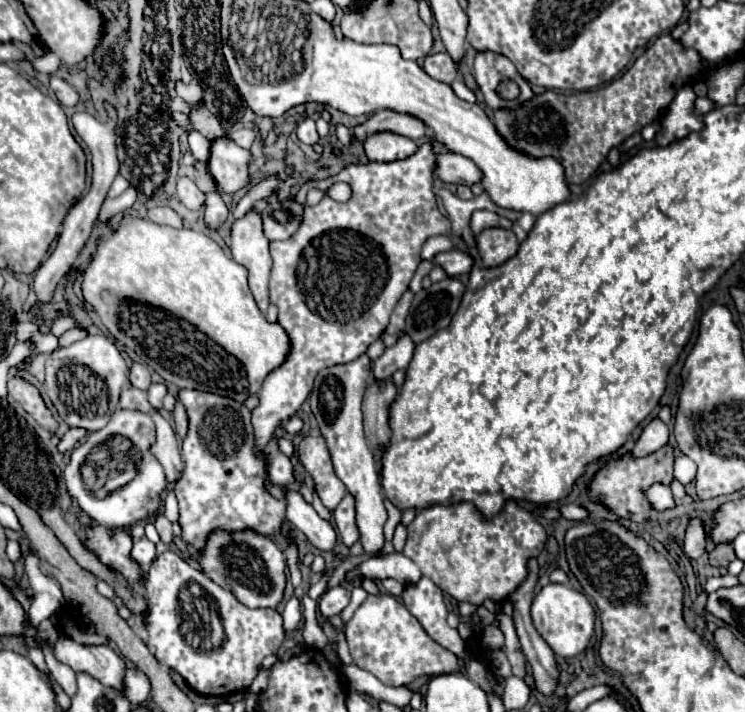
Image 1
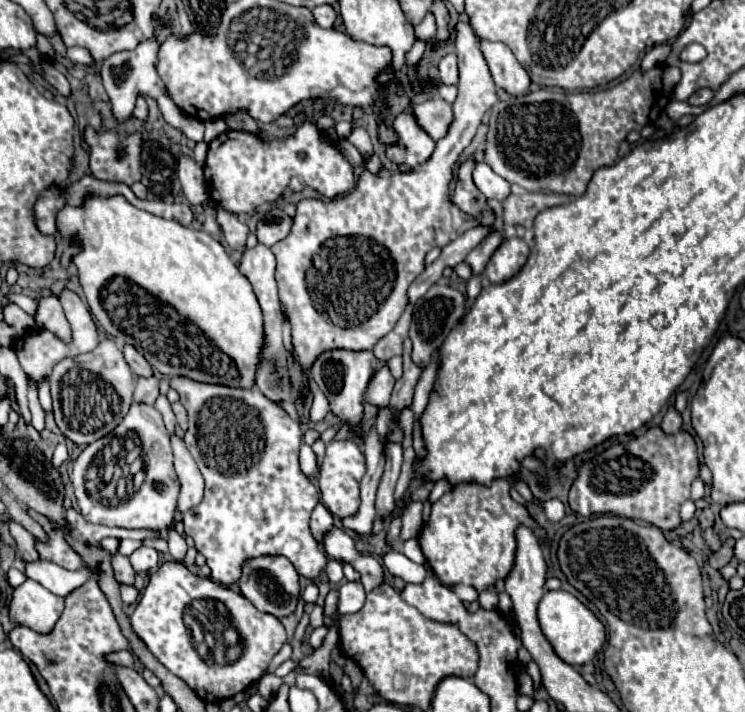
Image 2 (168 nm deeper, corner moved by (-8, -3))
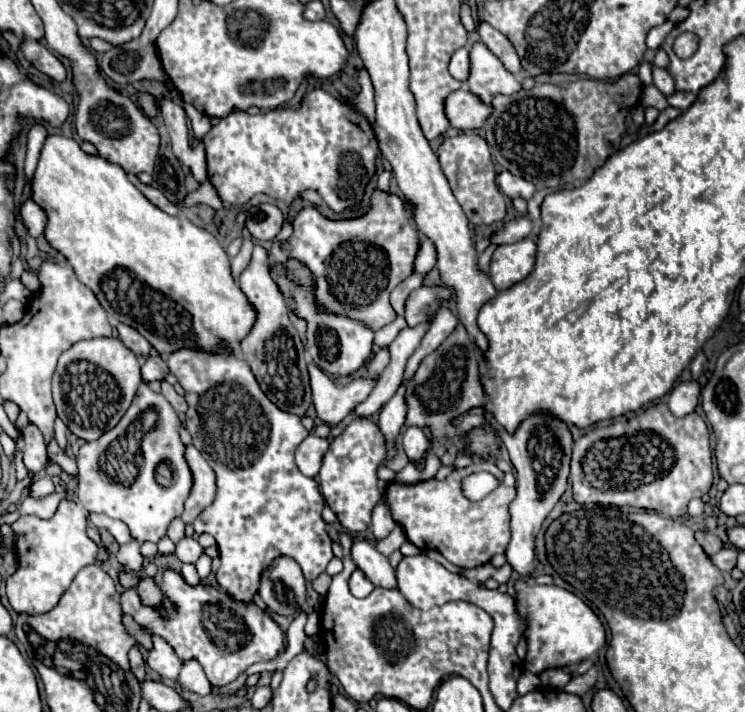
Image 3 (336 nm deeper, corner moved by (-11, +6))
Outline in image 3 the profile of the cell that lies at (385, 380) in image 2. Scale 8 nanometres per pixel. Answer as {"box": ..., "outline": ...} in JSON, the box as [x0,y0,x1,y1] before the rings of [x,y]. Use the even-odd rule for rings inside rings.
{"box":[308,363,376,425],"outline":[[[310,363],[308,371],[316,417],[326,425],[338,425],[370,395],[376,385],[376,381],[368,381],[366,377],[356,377],[346,385],[334,383],[316,363]]]}

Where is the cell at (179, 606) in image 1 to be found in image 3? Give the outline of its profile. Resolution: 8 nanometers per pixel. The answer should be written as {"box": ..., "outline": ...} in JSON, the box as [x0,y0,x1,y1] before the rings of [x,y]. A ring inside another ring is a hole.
{"box":[122,569,284,687],"outline":[[[172,569],[164,571],[160,585],[166,597],[178,605],[176,619],[162,619],[156,609],[142,605],[138,597],[130,597],[130,589],[122,593],[122,611],[132,615],[134,621],[148,633],[164,637],[176,649],[182,661],[196,657],[212,685],[224,687],[234,681],[242,671],[246,671],[252,663],[274,659],[282,651],[284,635],[280,627],[254,603],[240,605],[238,601],[232,601],[232,597],[228,597],[226,593],[216,591],[206,583],[190,587],[184,583],[182,575]]]}

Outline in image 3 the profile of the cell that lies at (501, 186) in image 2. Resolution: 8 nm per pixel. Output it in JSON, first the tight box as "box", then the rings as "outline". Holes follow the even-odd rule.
{"box":[496,171,536,199],"outline":[[[508,171],[498,173],[496,181],[498,181],[498,185],[500,185],[502,193],[506,193],[506,195],[508,195],[508,197],[512,197],[512,199],[516,199],[516,197],[530,199],[530,197],[536,193],[534,183],[530,183],[530,181],[522,179],[522,177],[516,177],[516,175],[508,173]]]}

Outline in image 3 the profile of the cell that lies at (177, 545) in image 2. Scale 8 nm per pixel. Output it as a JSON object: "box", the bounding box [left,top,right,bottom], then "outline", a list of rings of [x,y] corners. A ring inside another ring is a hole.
{"box":[176,537,202,563],"outline":[[[184,537],[180,543],[176,543],[176,557],[182,563],[196,563],[202,555],[202,547],[194,537]]]}

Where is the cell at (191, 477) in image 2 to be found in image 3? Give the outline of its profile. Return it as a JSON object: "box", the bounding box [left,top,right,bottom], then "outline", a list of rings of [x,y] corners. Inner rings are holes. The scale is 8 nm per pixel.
{"box":[182,447,216,525],"outline":[[[188,447],[186,449],[186,461],[192,469],[194,475],[194,487],[192,493],[184,505],[184,513],[182,513],[182,521],[192,525],[194,519],[212,505],[214,497],[216,497],[216,477],[212,467],[204,461],[204,457],[200,455],[200,451],[196,447]]]}

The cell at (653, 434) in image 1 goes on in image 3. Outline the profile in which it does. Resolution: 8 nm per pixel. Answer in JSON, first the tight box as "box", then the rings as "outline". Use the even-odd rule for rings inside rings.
{"box":[668,379,700,417],"outline":[[[692,379],[692,381],[680,383],[672,389],[672,393],[668,397],[668,407],[676,417],[684,417],[696,409],[698,397],[700,397],[700,383]]]}

